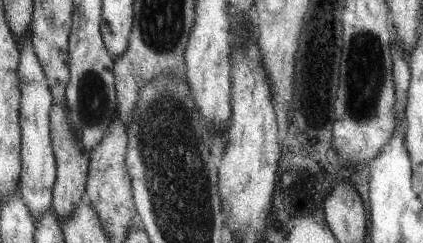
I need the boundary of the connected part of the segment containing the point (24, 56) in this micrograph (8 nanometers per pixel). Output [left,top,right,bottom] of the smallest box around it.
[16,33,55,220]

